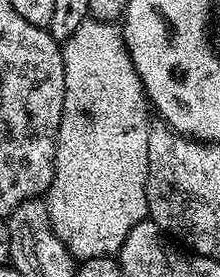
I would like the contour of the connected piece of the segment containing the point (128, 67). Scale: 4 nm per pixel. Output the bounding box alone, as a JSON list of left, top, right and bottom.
[46,20,150,260]

